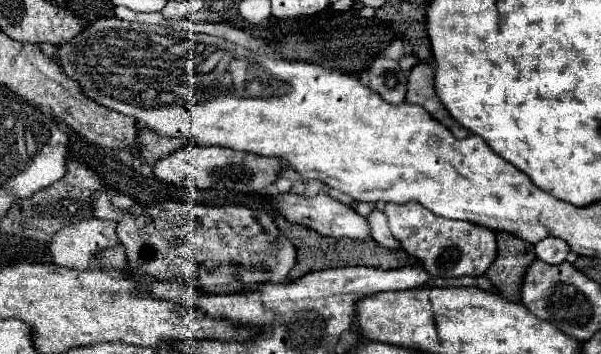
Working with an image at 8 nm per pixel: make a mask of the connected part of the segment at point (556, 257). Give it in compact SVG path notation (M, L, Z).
M547 236L547 238L543 238L541 242L535 244L535 254L537 254L537 258L543 260L543 262L549 262L549 264L559 264L559 262L563 262L565 256L567 256L567 252L569 252L567 242L559 240L559 238L555 238L555 236Z

